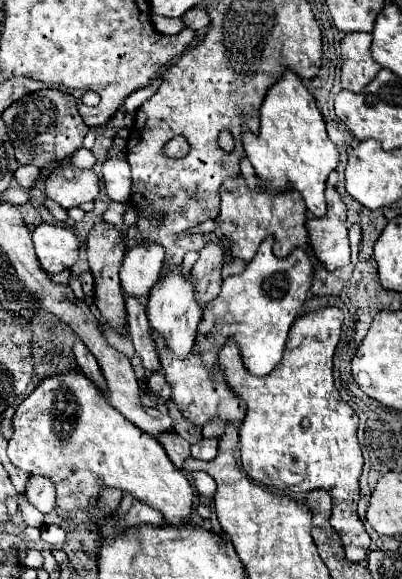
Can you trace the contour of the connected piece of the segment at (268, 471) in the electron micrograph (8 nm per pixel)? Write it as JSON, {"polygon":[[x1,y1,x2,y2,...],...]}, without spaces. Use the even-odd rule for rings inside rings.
{"polygon":[[322,307,298,317,290,327,282,361,262,379,246,375,234,343,226,343,218,363,228,387,246,403,246,419,240,425,240,463,246,475,278,493,326,489,332,495,330,525,338,531,346,557,352,563,362,563,368,555,370,537,356,515,358,477,364,463,356,439,358,415,340,399,332,379,332,357,342,321,344,315,338,307]]}

